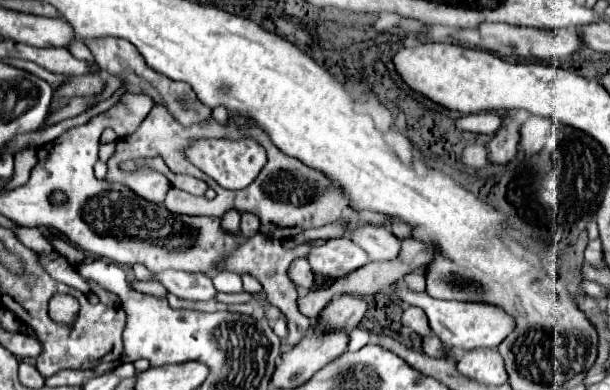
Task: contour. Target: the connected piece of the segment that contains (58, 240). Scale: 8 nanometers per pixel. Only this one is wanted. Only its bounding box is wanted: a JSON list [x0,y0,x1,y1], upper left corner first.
[41,228,83,264]

